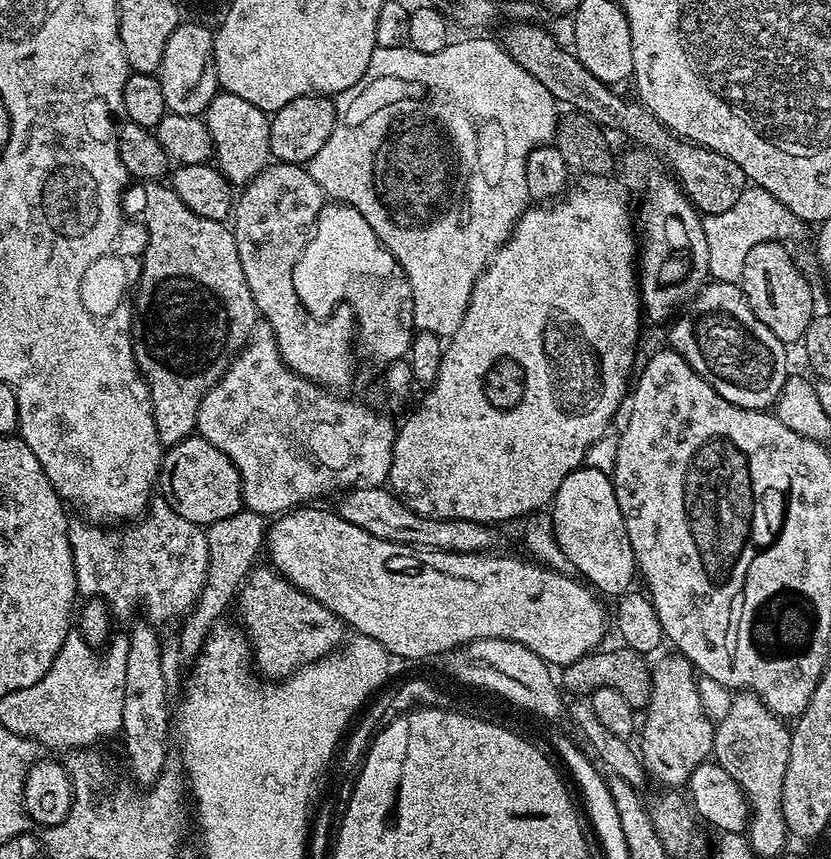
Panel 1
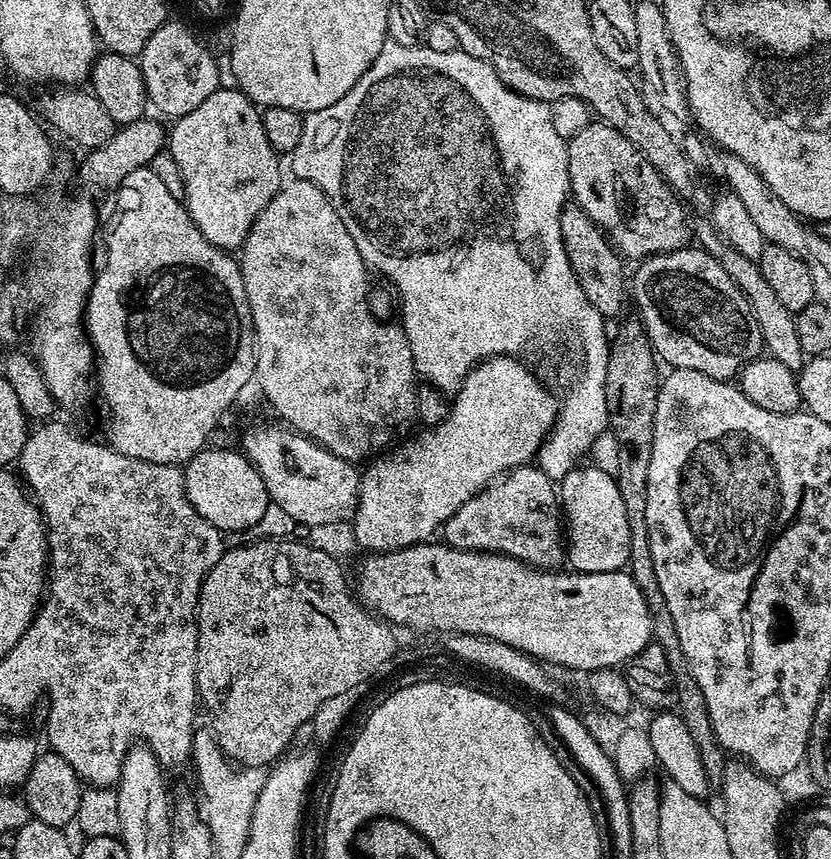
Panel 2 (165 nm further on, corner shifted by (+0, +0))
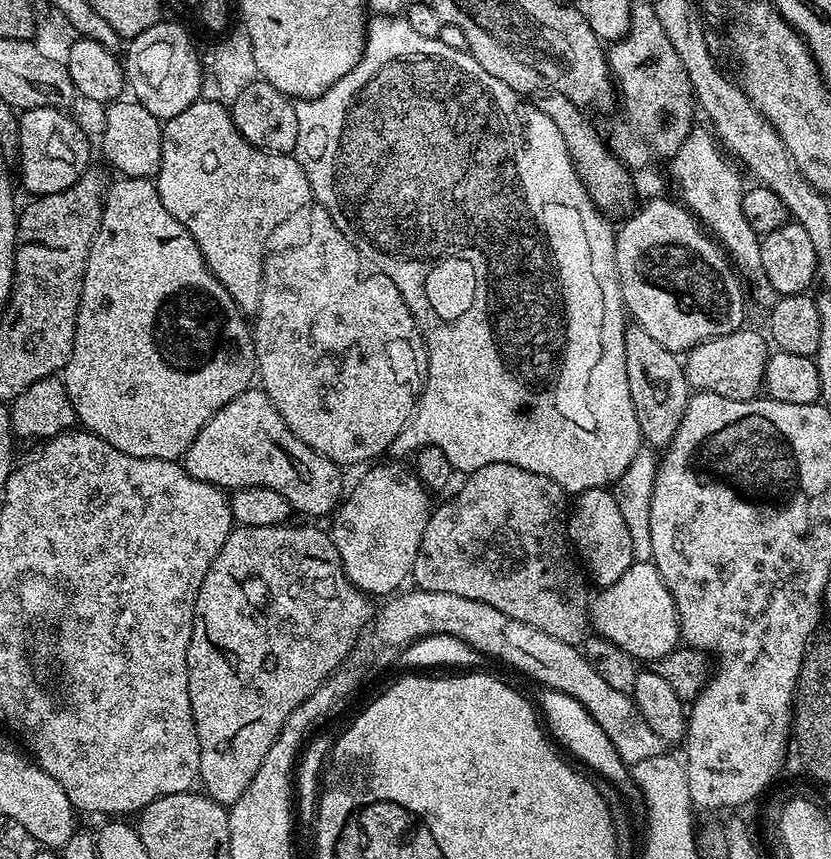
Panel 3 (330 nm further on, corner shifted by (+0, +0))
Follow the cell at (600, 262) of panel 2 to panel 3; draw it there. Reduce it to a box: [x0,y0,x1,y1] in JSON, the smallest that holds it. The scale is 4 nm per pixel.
[624,322,690,449]

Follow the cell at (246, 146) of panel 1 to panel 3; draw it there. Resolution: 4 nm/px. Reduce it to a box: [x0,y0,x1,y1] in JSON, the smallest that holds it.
[154,98,313,314]

